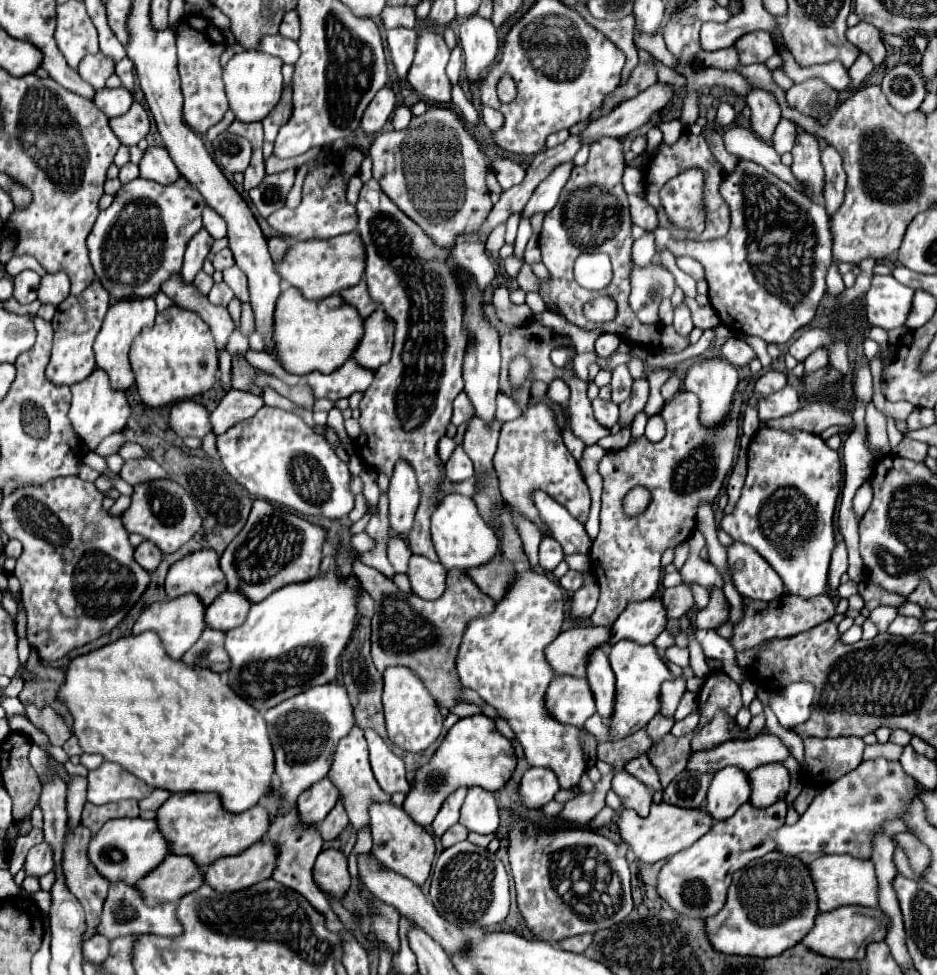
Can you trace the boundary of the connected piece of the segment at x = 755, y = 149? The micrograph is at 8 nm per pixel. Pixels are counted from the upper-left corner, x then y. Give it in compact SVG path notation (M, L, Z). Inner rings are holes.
M742 126L728 128L724 132L724 146L730 154L752 160L764 166L768 172L780 176L782 180L788 180L788 184L792 184L794 188L798 188L798 182L794 180L790 168L780 162L780 156L774 152L772 144L758 138L750 128L742 128Z

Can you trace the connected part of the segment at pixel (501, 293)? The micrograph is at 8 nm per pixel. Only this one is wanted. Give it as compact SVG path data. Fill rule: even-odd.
M500 286L496 288L494 292L494 306L496 306L496 312L498 316L506 322L506 324L520 324L520 322L526 322L532 318L532 312L526 304L522 306L516 306L510 302L508 298L508 288L506 286Z

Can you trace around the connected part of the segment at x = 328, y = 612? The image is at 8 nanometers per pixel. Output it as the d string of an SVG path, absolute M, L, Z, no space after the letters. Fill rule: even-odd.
M330 568L328 572L318 574L316 578L284 586L270 594L266 600L252 604L246 624L226 632L226 650L232 660L228 684L250 706L258 708L260 712L266 712L276 704L300 694L302 690L334 682L338 676L340 656L356 626L358 598L362 590L362 582L354 572L350 572L348 576L340 576L336 568Z

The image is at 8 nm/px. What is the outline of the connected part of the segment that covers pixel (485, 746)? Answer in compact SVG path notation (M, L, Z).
M476 714L460 718L444 736L432 760L418 770L412 790L408 792L404 806L406 814L420 826L430 826L436 818L442 802L450 792L460 786L482 786L484 790L500 790L512 776L516 768L516 752L512 742L500 734L494 720L486 714Z

